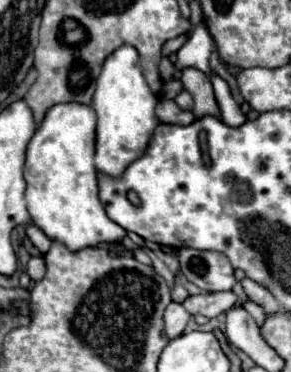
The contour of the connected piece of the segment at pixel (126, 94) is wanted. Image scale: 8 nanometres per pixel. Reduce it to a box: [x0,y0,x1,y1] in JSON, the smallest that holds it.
[91,47,159,177]

